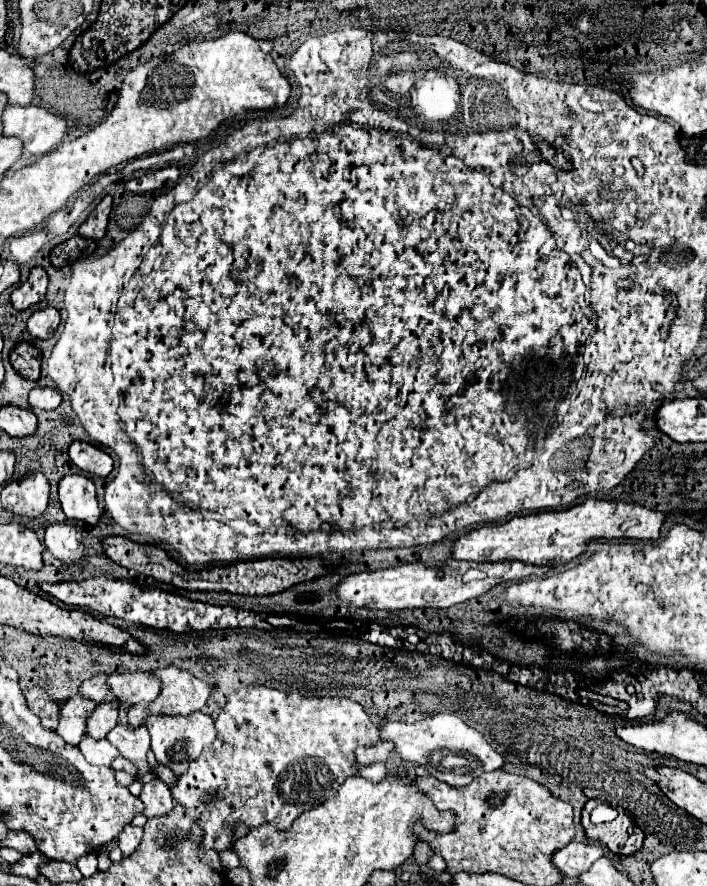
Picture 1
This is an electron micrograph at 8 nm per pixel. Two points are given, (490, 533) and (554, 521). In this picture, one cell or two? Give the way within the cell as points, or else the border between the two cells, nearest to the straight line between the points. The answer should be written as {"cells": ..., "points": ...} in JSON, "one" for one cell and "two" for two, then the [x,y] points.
{"cells":"one","points":[[528,527]]}

